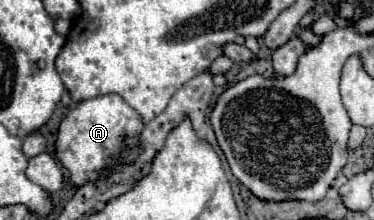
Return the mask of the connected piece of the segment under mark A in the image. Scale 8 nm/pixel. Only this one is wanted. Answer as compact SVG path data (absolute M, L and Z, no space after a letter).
M99 95L93 99L77 101L67 107L55 141L55 157L69 173L69 183L73 187L83 187L89 181L99 181L109 177L117 165L131 165L141 155L141 145L127 145L127 139L139 137L145 129L141 115L129 107L119 95Z

